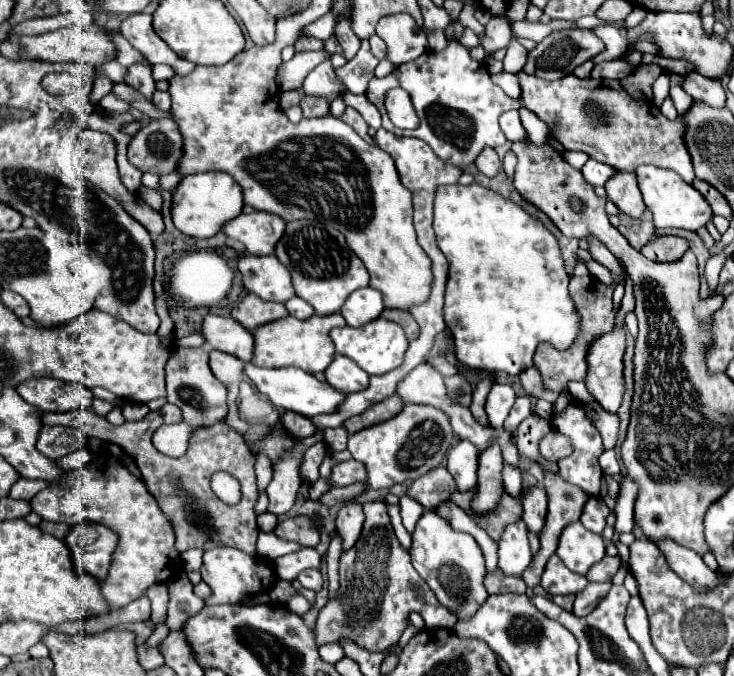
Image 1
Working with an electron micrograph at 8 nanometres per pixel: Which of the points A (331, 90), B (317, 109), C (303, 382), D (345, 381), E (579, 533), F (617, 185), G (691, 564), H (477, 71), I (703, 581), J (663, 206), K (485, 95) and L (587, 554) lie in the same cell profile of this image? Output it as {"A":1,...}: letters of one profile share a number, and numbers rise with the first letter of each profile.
{"A":1,"B":2,"C":3,"D":4,"E":5,"F":6,"G":7,"H":8,"I":7,"J":9,"K":8,"L":5}

